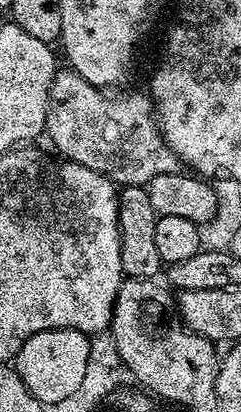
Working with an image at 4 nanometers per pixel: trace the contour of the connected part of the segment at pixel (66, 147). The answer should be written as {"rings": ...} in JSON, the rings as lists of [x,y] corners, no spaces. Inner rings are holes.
{"rings":[[[70,68],[57,69],[50,84],[44,125],[46,138],[52,141],[51,149],[61,159],[77,162],[86,168],[94,168],[94,172],[102,172],[102,176],[106,176],[120,188],[147,187],[148,182],[154,180],[154,176],[181,173],[180,158],[168,147],[163,134],[160,133],[160,123],[156,120],[151,97],[144,93],[132,94],[129,98],[115,98],[112,94],[115,93],[90,84],[90,80],[82,80],[82,76],[78,76],[78,72]]]}

